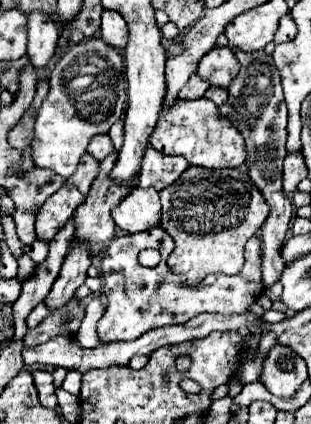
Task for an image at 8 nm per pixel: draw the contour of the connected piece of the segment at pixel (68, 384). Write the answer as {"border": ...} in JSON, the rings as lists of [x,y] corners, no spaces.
{"border":[[[68,372],[64,382],[62,382],[62,388],[74,396],[78,396],[80,392],[80,382],[82,382],[82,374],[76,374],[76,372]]]}

